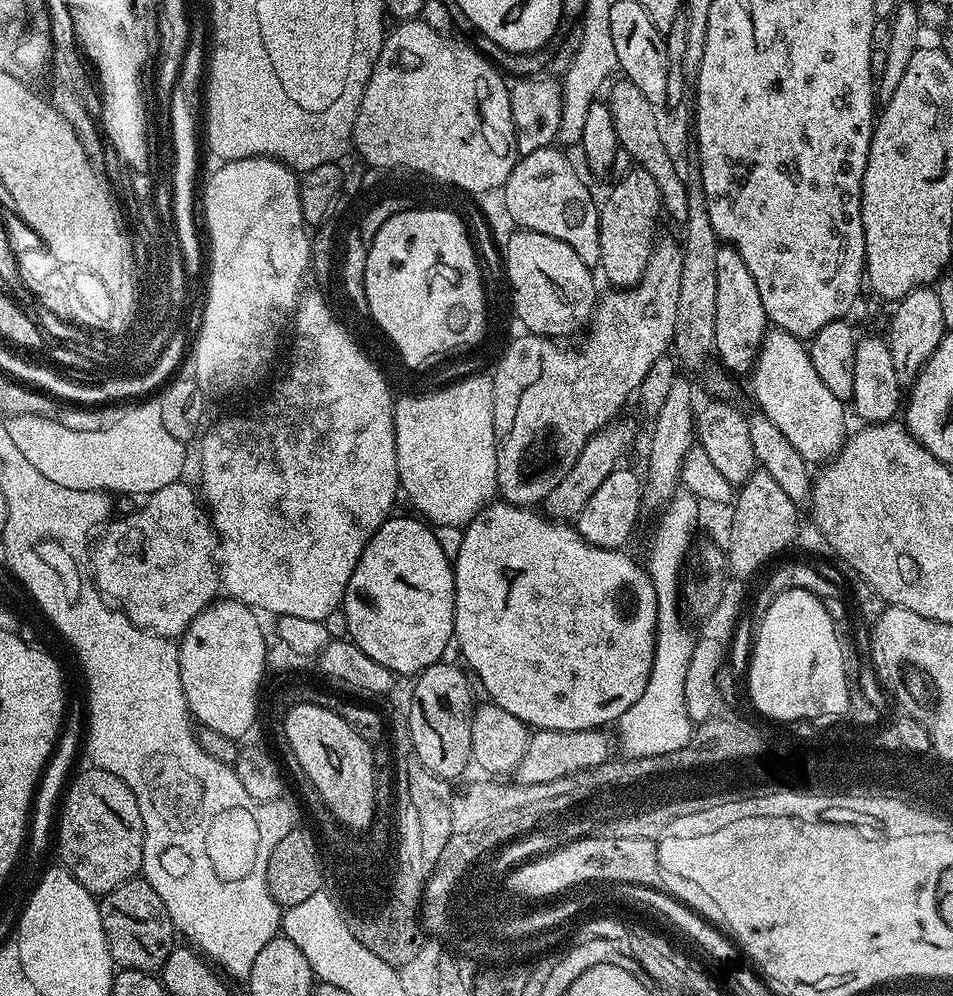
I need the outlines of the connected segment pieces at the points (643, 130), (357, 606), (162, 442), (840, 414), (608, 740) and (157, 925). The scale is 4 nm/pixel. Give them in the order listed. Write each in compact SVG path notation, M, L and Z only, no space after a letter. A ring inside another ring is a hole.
M621 80L616 88L610 92L608 97L608 105L611 110L619 147L628 152L633 161L642 167L654 182L658 185L658 190L661 198L661 207L665 215L670 216L671 220L677 224L683 224L688 218L688 198L685 181L683 180L681 171L676 170L674 157L668 154L666 148L662 146L660 132L658 126L660 118L656 116L656 106L643 97L641 90L639 90L633 83L627 80Z
M393 515L370 538L342 605L352 643L397 677L409 678L445 659L444 651L453 643L456 630L453 561L442 552L437 533L412 516Z
M159 399L144 401L145 404L133 403L136 405L129 412L122 413L120 420L97 432L79 432L51 420L51 415L35 412L9 416L6 423L14 446L18 446L19 452L30 461L30 466L50 478L50 482L70 486L70 490L94 490L105 494L125 492L128 496L148 498L162 490L162 486L170 486L185 475L186 444L166 431Z
M779 330L769 331L760 344L756 366L750 373L751 380L752 392L760 403L757 404L759 411L786 434L790 446L794 446L804 460L828 462L843 449L845 401L830 394L826 382L818 378L818 370L814 370L814 362L810 362L810 354L801 337Z
M541 728L531 733L528 749L517 766L514 776L521 785L538 786L551 780L560 780L575 775L587 768L601 766L614 756L614 736L604 728L587 728L573 732L559 732ZM613 748L613 752L612 752Z
M143 878L127 880L122 882L122 886L110 890L104 895L99 901L99 905L102 930L106 934L106 942L112 955L113 965L120 968L133 968L134 970L151 972L153 974L159 973L174 947L174 941L172 941L174 925L170 914L166 910L166 906L162 902L162 898L158 898L154 886L150 886L147 880Z

